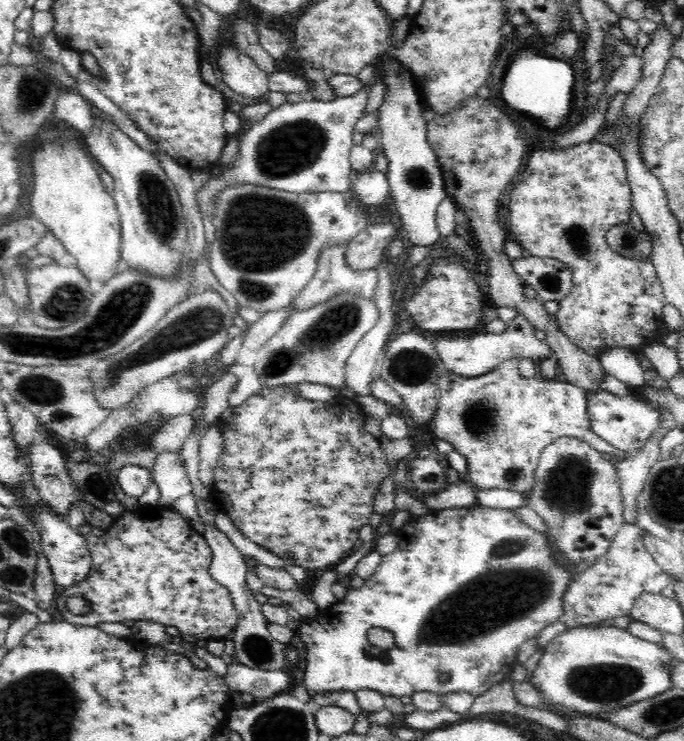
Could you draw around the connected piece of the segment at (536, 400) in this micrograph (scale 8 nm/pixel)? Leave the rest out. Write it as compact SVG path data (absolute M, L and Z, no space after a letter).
M514 357L495 369L480 376L460 376L454 371L440 369L438 378L438 404L434 422L434 436L450 442L456 452L467 460L467 474L464 479L475 490L504 489L527 493L535 485L535 470L539 465L542 450L558 438L579 438L601 453L612 455L617 450L592 432L587 415L587 396L584 388L566 380L550 381L544 377L526 378L520 373L519 358Z

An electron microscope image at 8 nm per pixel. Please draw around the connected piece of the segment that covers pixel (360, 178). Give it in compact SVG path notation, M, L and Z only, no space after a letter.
M376 169L352 170L350 192L358 197L362 205L379 206L386 201L389 193L389 183L386 173Z

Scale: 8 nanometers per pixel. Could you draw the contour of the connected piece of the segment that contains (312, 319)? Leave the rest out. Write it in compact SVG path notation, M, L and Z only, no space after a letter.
M351 292L338 294L308 310L290 312L285 326L260 348L260 364L256 364L260 383L264 387L280 387L309 382L342 390L347 383L347 360L362 338L375 328L378 319L376 303Z

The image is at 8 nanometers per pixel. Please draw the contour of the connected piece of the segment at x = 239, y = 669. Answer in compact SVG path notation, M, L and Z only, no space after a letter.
M244 664L228 665L228 673L224 676L226 683L232 691L236 693L248 692L252 694L254 702L266 701L278 693L282 693L290 685L290 677L282 670L259 670L258 668L249 668Z

